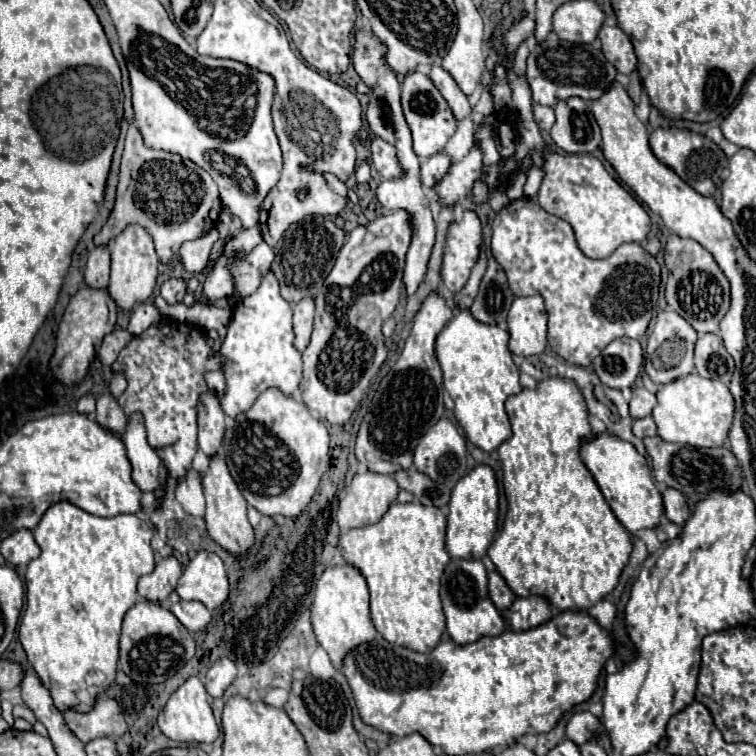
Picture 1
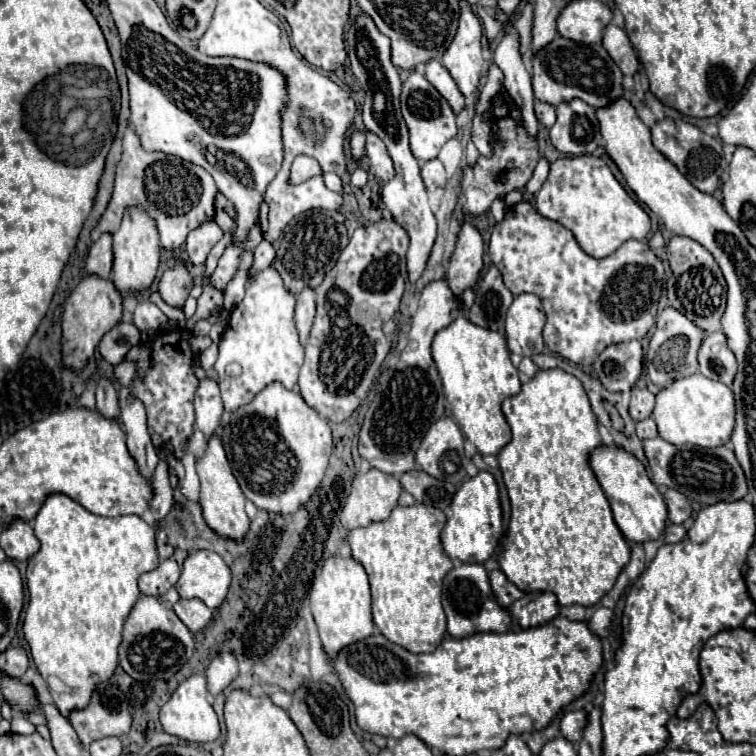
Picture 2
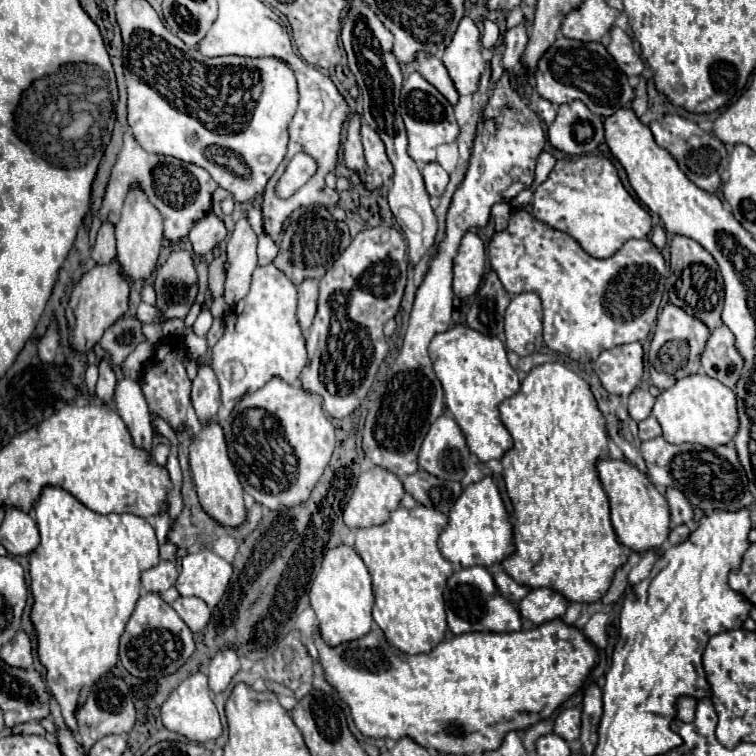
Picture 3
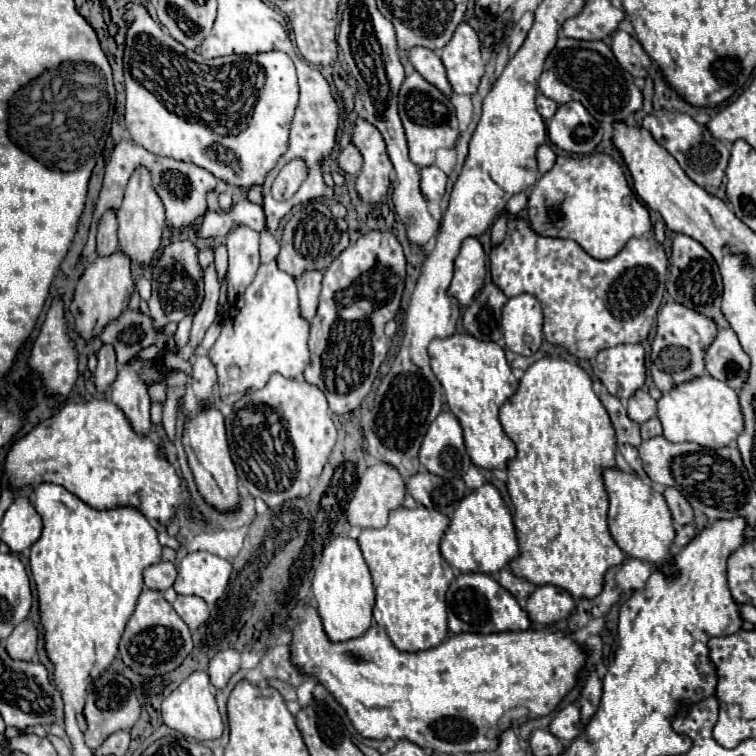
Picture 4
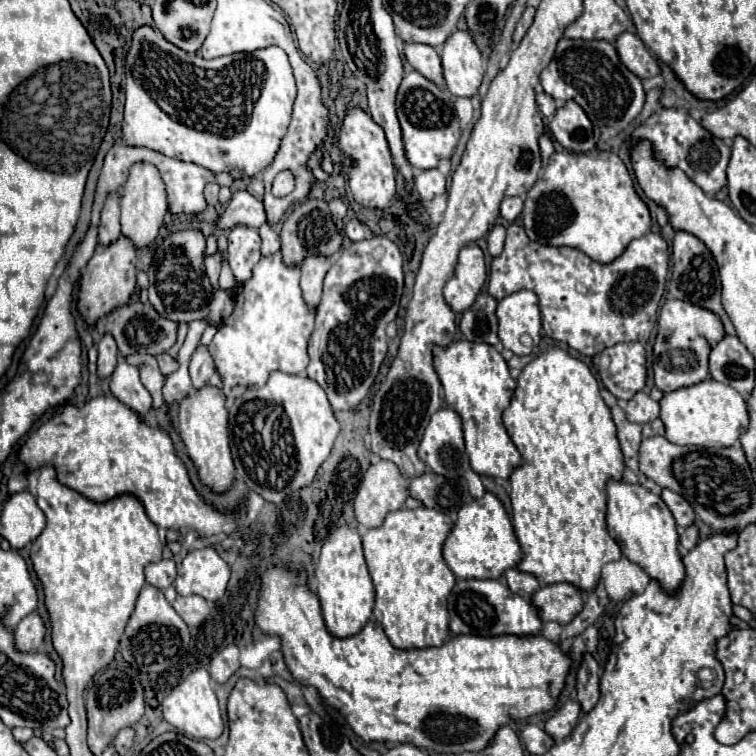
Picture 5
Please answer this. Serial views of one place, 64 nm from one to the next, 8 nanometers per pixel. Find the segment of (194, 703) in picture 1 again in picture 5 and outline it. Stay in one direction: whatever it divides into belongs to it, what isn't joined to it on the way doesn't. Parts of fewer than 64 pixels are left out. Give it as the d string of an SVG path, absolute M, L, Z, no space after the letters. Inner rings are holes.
M196 668L184 682L180 682L162 702L164 706L164 720L168 720L178 732L194 736L198 740L218 738L224 730L224 722L220 716L218 700L212 688L212 680L206 668Z

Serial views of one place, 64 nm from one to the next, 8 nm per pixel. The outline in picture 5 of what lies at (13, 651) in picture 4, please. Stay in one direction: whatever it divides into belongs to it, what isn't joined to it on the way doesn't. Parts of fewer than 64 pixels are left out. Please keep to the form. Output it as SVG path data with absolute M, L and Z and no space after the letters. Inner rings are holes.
M28 614L22 618L22 622L16 626L16 646L24 652L34 652L46 636L46 626L40 614Z

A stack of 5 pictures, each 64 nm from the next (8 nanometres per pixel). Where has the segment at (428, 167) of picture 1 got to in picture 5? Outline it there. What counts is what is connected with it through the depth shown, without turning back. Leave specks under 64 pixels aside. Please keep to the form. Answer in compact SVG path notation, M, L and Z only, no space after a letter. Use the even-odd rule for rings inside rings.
M424 170L416 172L414 176L414 188L418 190L422 200L432 200L446 192L446 178L440 170Z

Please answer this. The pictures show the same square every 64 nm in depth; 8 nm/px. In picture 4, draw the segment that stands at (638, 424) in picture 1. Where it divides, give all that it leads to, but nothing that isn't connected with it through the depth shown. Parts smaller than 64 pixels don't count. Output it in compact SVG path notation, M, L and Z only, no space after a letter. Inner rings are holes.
M650 418L648 422L642 424L642 438L648 440L648 438L654 438L654 436L660 436L662 434L662 424L658 418Z

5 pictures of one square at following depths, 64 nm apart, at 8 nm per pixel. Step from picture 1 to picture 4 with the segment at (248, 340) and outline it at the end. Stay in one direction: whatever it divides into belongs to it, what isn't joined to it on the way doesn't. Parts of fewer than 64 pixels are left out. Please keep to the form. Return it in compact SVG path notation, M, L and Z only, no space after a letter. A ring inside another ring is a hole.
M276 260L260 264L254 282L238 298L232 312L222 318L222 332L208 350L208 356L218 370L220 398L234 404L248 390L266 386L274 372L280 372L286 378L300 378L310 362L308 332L310 322L300 314L294 276L278 270Z

